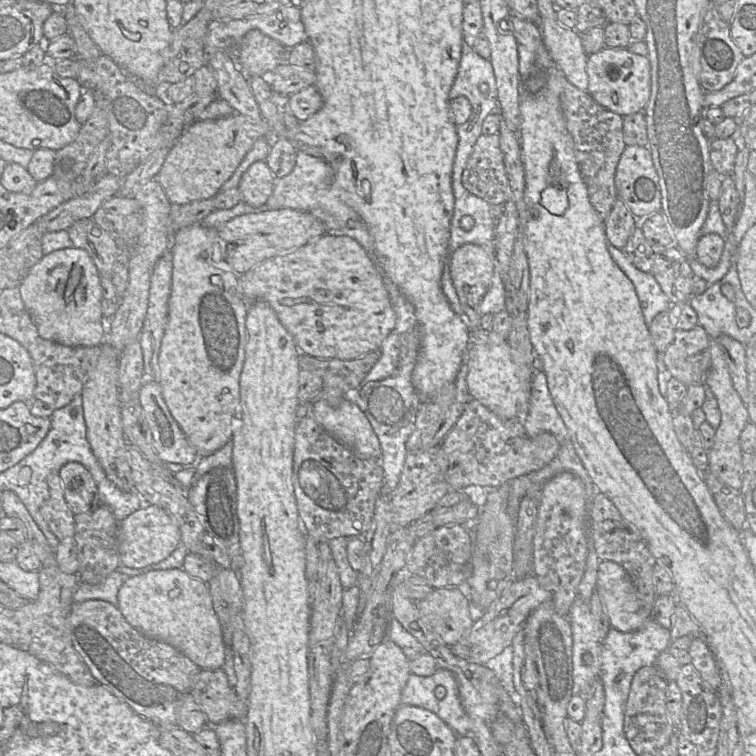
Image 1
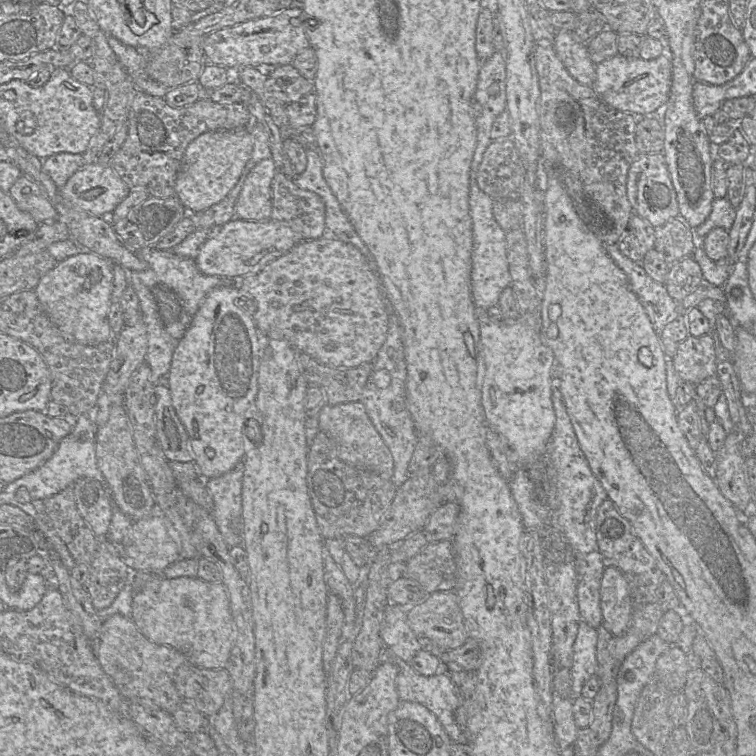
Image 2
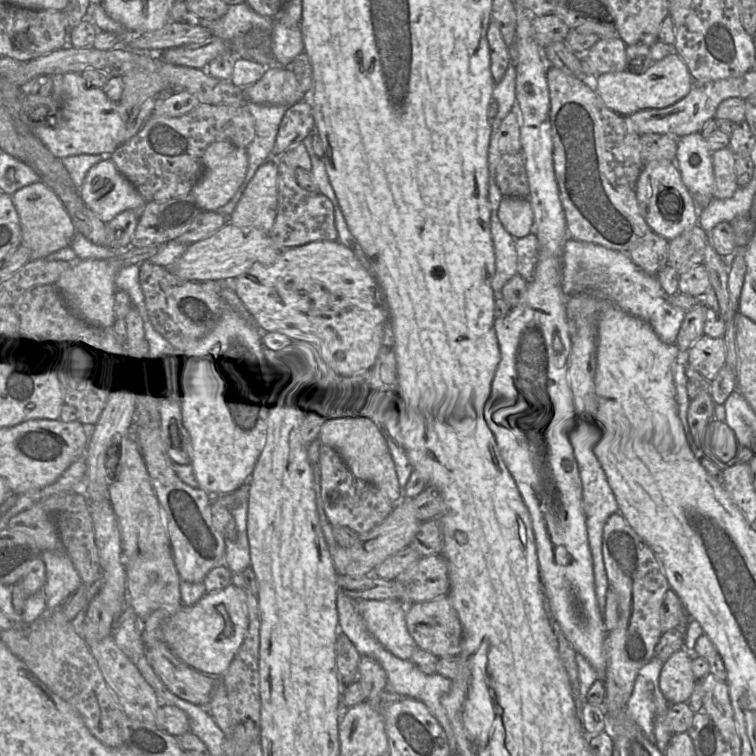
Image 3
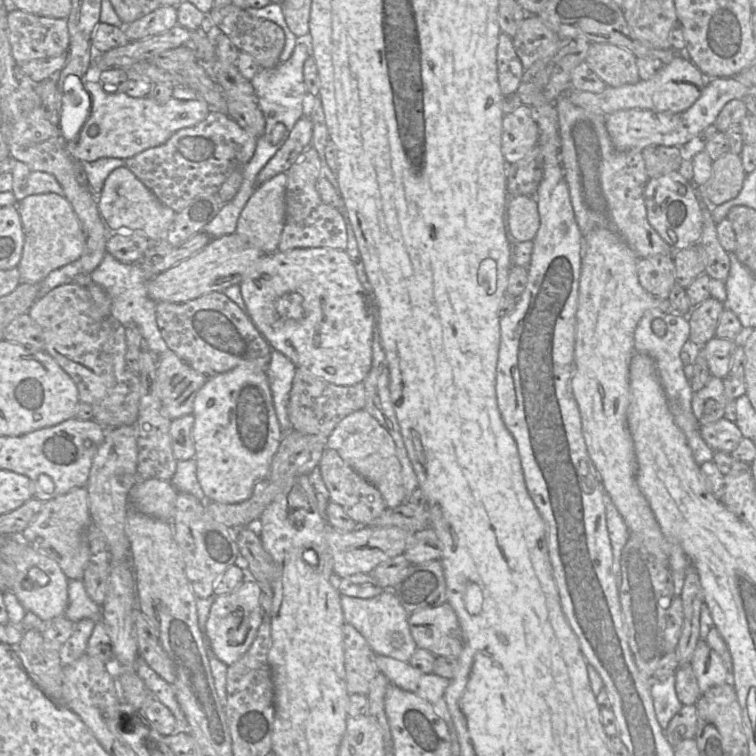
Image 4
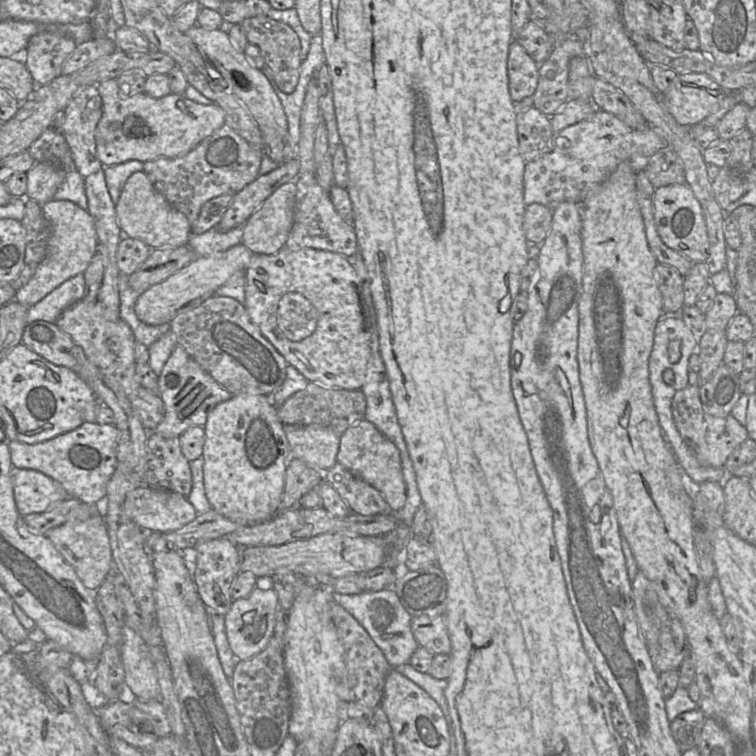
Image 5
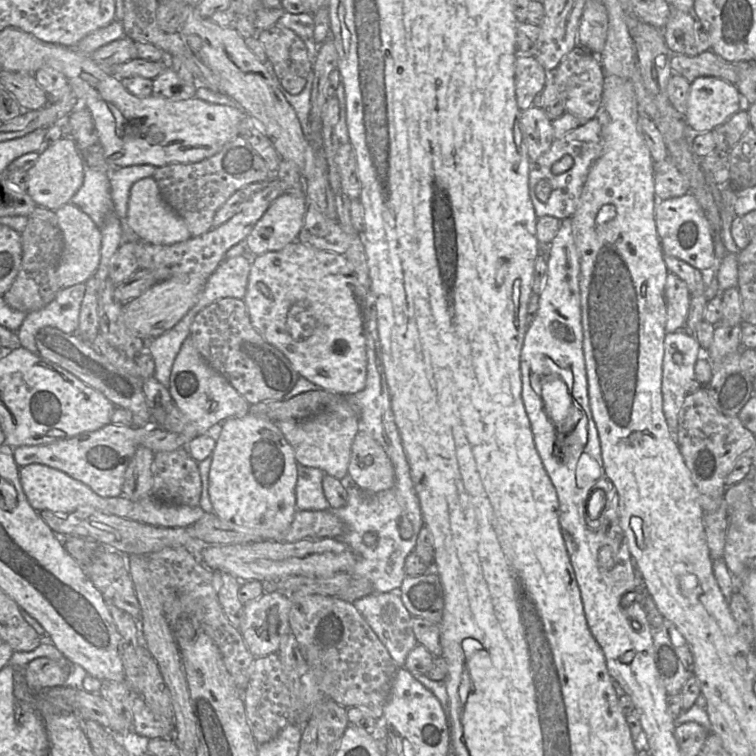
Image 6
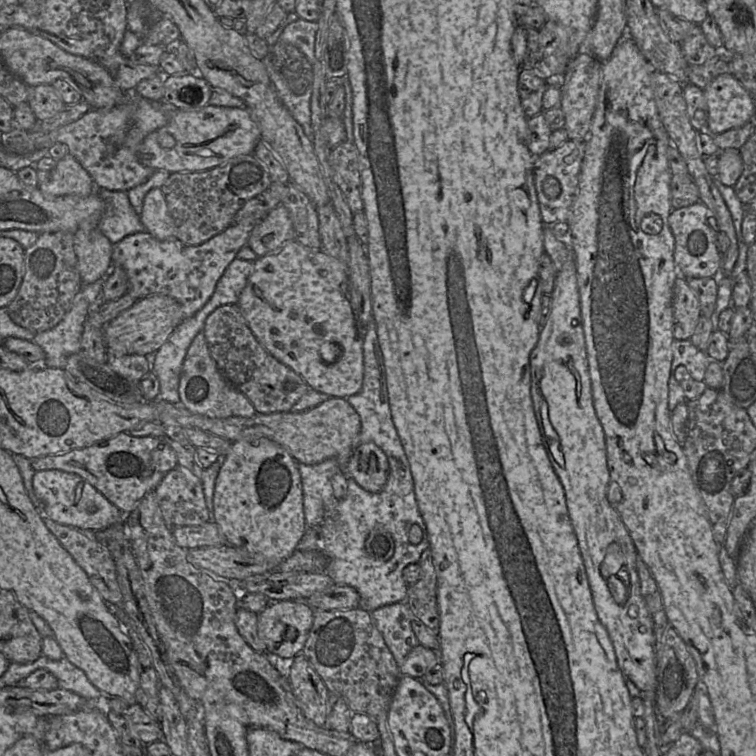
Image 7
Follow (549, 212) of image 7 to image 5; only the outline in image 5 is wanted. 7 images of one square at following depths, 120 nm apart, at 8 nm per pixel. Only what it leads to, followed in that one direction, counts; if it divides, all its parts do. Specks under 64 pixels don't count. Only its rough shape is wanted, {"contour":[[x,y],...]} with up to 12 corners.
{"contour":[[609,112],[553,133],[524,202],[578,205],[621,163],[671,149]]}

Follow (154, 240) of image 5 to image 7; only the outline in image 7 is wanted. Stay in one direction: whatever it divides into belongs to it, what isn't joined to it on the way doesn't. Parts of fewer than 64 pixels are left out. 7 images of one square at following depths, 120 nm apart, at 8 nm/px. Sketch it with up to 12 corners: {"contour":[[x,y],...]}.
{"contour":[[162,188],[148,191],[139,216],[160,241],[176,238]]}

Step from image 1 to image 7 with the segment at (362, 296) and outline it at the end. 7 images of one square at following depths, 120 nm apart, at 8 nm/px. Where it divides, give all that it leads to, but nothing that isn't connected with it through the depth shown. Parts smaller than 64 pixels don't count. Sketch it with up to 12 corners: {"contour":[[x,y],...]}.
{"contour":[[295,239],[238,305],[311,389],[361,390],[347,264]]}

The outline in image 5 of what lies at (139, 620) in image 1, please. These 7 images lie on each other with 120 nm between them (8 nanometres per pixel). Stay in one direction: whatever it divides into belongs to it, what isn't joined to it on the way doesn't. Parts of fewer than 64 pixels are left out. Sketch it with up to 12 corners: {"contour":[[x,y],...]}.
{"contour":[[255,587],[223,617],[238,661],[274,635],[278,596]]}

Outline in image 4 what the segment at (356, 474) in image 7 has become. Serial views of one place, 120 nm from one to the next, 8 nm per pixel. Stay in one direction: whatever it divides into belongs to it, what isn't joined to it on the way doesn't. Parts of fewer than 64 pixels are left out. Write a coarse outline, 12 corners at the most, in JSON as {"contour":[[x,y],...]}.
{"contour":[[366,409],[326,444],[376,486],[387,508],[406,501],[395,442]]}

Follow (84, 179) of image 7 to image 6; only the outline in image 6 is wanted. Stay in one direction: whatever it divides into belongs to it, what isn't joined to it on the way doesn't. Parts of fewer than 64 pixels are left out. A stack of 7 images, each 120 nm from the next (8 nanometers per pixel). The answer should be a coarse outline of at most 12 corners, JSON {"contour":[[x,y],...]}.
{"contour":[[68,136],[44,149],[27,193],[56,211],[84,181],[85,163]]}

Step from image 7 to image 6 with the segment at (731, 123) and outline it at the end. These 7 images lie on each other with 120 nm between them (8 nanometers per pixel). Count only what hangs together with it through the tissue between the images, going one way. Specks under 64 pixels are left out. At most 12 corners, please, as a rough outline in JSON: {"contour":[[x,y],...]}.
{"contour":[[715,77],[690,83],[685,123],[713,131],[741,109],[736,85]]}

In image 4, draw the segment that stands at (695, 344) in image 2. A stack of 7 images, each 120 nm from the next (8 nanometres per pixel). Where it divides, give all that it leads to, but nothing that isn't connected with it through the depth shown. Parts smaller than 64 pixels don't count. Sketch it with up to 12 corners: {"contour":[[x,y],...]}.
{"contour":[[717,336],[702,346],[712,377],[728,374],[737,344]]}

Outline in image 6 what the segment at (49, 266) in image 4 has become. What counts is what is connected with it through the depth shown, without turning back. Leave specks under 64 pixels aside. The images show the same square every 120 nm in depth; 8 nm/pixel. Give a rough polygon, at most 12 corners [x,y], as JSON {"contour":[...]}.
{"contour":[[75,204],[56,211],[62,289],[86,283],[101,258],[101,228]]}

